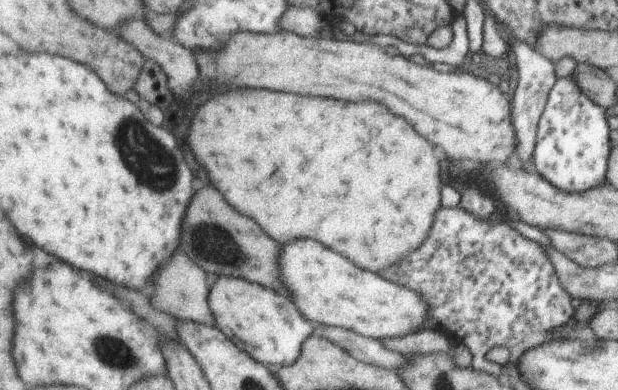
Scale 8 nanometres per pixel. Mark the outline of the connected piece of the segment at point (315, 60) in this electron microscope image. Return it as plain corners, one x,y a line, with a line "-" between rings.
282,30
272,34
244,31
236,33
217,53
202,49
194,54
200,69
200,78
204,80
208,78
212,82
224,82
230,86
296,92
304,96
330,96
346,102
380,101
393,113
407,118
408,122
411,122
424,138
440,148
443,156
452,163
475,165
484,162
485,165
503,166
510,163
510,156
519,146
512,118
512,103
506,100
506,94
500,92
499,87
470,73
438,72
400,54
390,56
382,46
368,43
367,40
358,42
350,38
336,40
325,36
305,37

